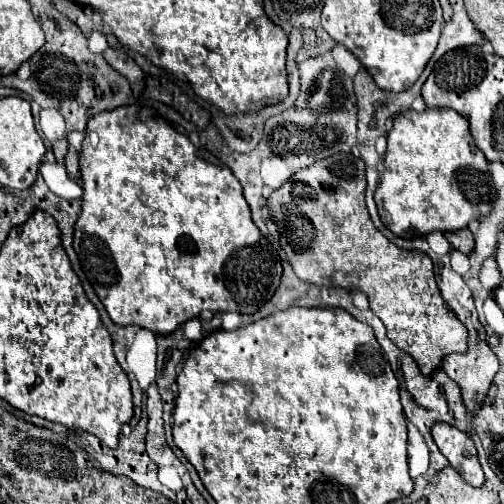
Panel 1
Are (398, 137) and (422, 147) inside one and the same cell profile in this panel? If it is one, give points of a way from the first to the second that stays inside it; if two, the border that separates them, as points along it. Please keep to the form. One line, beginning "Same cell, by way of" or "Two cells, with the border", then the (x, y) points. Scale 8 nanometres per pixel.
Same cell, by way of (410, 141)

